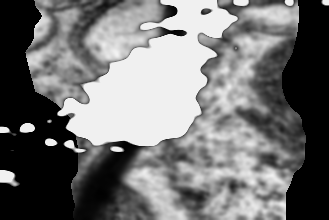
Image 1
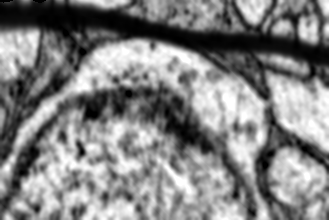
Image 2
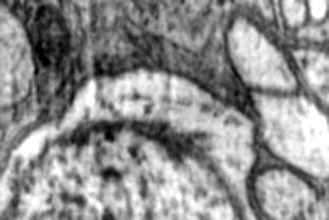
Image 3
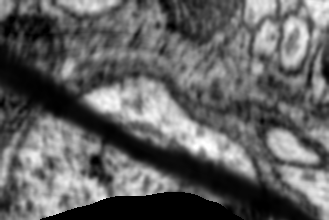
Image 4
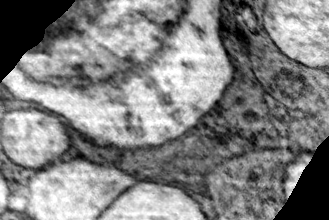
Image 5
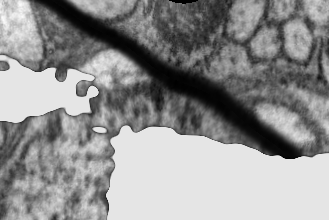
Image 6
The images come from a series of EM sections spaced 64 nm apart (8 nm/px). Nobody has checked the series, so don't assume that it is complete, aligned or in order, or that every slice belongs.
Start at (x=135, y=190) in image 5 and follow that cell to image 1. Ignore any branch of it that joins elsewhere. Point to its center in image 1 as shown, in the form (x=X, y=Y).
(x=130, y=31)

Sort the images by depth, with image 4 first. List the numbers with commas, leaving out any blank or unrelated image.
4, 6, 2, 3, 1, 5

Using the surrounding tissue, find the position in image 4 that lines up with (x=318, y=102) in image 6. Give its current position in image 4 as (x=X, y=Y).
(x=306, y=116)

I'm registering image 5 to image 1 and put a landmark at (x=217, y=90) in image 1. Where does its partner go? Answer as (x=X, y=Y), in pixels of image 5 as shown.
(x=104, y=66)

